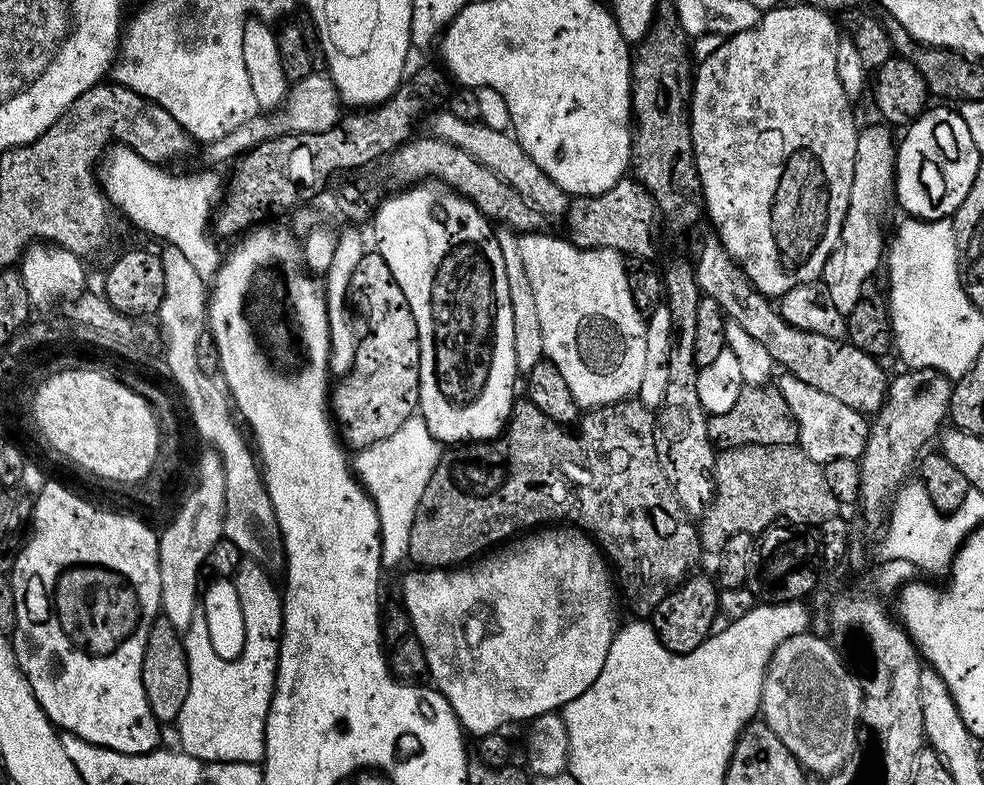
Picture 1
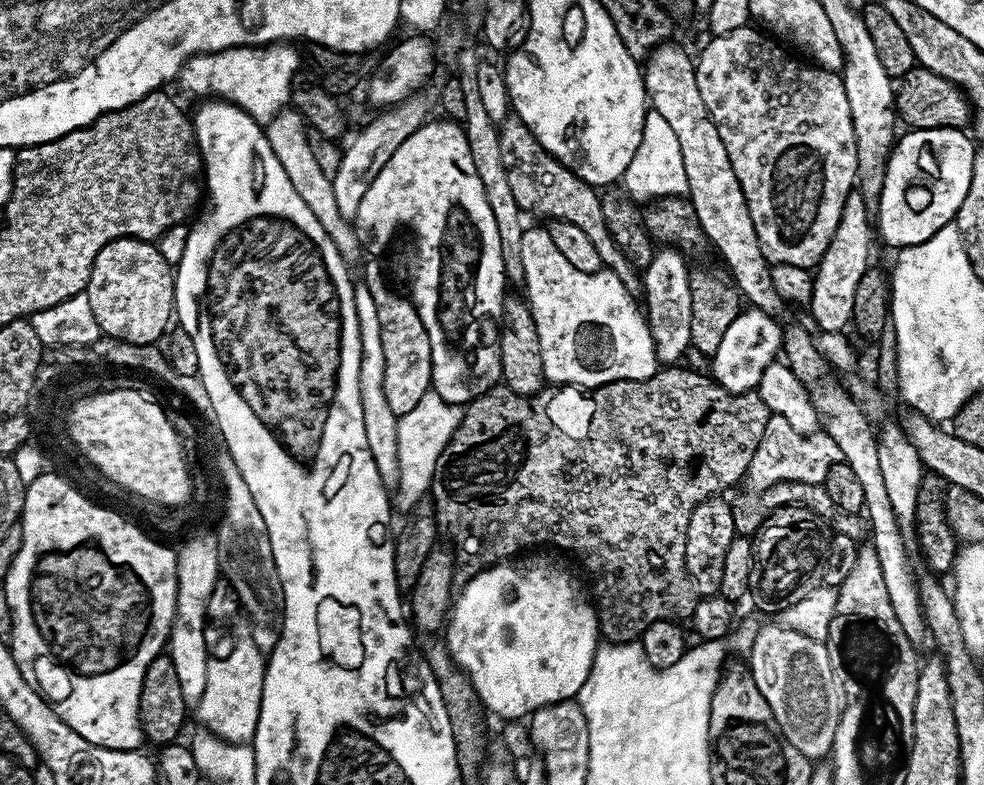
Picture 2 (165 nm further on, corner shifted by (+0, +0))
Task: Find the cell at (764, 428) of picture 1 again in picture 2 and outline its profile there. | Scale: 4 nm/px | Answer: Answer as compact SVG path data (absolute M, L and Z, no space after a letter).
M664 366L657 370L653 376L646 378L645 380L615 380L609 384L604 384L601 388L593 388L591 390L585 390L579 386L560 386L553 391L556 393L554 393L549 400L544 397L544 394L519 396L518 394L514 394L514 390L510 390L503 386L497 386L490 390L486 390L480 397L477 398L477 400L469 402L463 409L458 430L450 438L448 445L442 450L442 454L438 458L438 466L434 466L434 478L432 479L432 487L430 489L430 499L434 506L434 510L436 511L436 527L441 533L443 533L443 535L445 532L445 534L448 535L454 543L456 543L456 548L454 547L456 573L452 579L453 585L463 586L467 584L468 581L473 580L473 578L476 577L478 573L484 571L485 568L507 561L509 558L515 557L521 550L531 549L528 548L531 544L553 544L554 547L561 548L564 552L573 552L573 554L576 555L582 563L584 563L585 570L592 575L592 588L590 584L590 592L594 597L596 619L600 622L600 635L605 641L613 644L630 644L639 641L640 635L642 635L650 626L654 626L654 622L658 622L659 620L675 620L677 622L684 622L692 617L694 614L694 606L698 599L698 593L696 589L692 587L692 580L689 578L688 571L686 570L686 530L690 526L690 514L694 514L694 510L702 502L713 499L714 494L724 494L724 491L726 491L727 488L732 488L739 482L739 480L741 483L741 481L745 479L751 459L754 457L755 448L759 445L759 442L762 439L762 432L759 432L759 430L756 429L754 421L744 420L745 397L735 392L725 392L712 382L708 382L708 385L704 388L705 398L712 403L712 413L707 416L707 414L704 413L703 394L695 392L692 388L688 388L691 384L698 383L700 376L698 373L691 372L690 369L684 367L685 366Z

